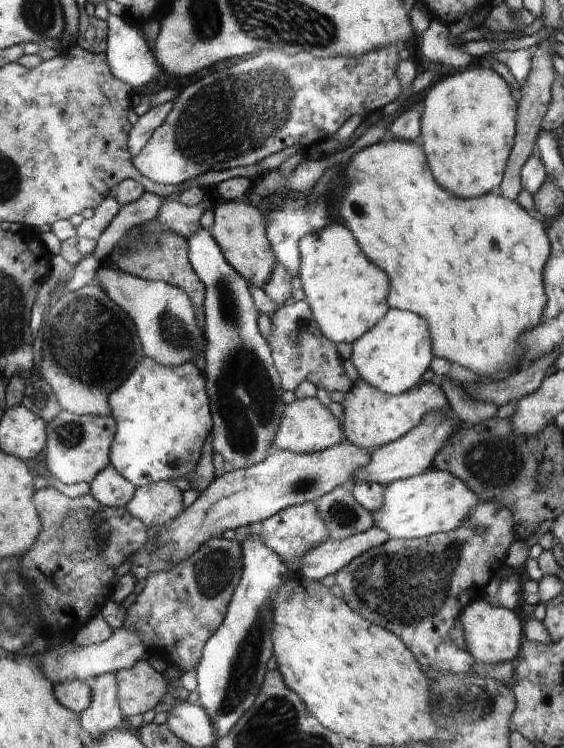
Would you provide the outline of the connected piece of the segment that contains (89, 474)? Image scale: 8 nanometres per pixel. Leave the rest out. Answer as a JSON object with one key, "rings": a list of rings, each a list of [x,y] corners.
{"rings":[[[60,409],[56,418],[46,425],[46,462],[53,478],[64,484],[92,482],[109,463],[115,430],[116,421],[112,416],[77,415]]]}

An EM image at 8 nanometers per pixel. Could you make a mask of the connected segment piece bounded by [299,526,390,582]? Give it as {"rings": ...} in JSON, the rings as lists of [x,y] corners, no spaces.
{"rings":[[[374,526],[367,532],[354,534],[346,540],[331,540],[330,538],[318,547],[312,548],[302,556],[299,572],[305,578],[318,582],[328,575],[334,575],[349,564],[354,558],[372,548],[386,544],[390,540],[388,532]]]}

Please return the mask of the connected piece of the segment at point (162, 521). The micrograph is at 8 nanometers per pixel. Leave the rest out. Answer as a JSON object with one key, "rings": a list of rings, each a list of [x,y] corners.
{"rings":[[[170,481],[135,487],[132,500],[125,506],[133,517],[155,531],[168,524],[184,509],[183,492]]]}

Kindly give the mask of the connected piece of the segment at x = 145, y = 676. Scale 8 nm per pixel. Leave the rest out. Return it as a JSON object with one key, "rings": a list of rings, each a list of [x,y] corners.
{"rings":[[[147,660],[138,661],[132,668],[119,670],[116,674],[118,702],[126,720],[170,699],[164,672],[153,669]]]}

